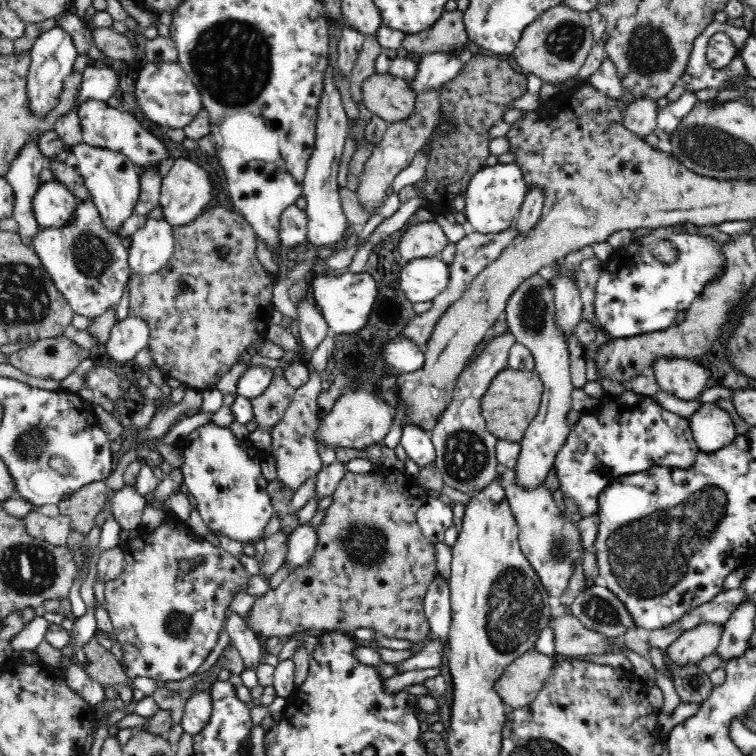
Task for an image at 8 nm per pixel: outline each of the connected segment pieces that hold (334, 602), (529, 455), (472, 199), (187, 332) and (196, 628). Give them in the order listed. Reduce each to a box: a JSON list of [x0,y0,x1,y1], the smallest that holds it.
[[241,470,438,645],[503,274,574,492],[465,163,529,233],[128,207,276,390],[94,520,248,685]]

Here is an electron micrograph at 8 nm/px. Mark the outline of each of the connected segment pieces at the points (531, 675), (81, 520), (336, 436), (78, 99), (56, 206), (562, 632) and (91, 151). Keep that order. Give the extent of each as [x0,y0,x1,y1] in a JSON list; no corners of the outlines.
[[495,648,554,709],[58,481,106,535],[314,391,394,449],[72,65,119,111],[31,179,78,227],[549,605,617,659],[71,140,140,229]]

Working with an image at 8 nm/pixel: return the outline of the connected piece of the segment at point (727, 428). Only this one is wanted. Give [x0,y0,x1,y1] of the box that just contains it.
[689,403,739,452]

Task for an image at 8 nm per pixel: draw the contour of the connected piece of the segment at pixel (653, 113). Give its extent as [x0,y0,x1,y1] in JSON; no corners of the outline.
[622,98,657,140]

